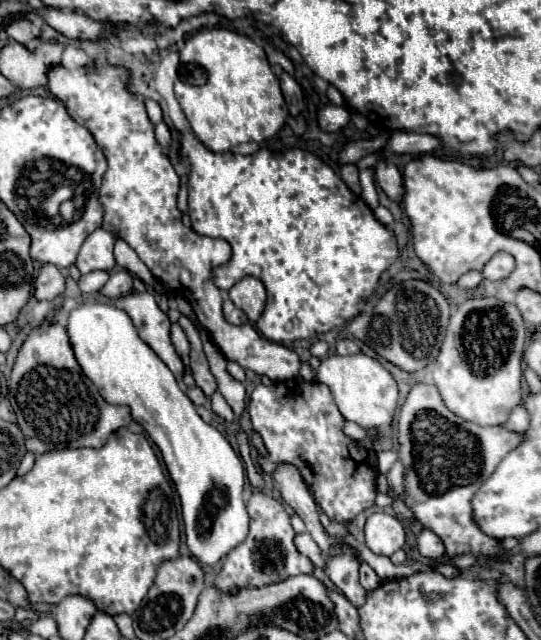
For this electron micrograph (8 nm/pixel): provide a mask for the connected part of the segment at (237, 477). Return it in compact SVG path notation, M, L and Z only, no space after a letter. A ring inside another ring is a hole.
M84 303L68 315L68 337L84 375L108 403L128 405L132 417L160 447L166 469L182 501L186 545L202 565L216 565L248 531L248 511L242 501L244 467L220 431L204 423L194 403L178 387L164 361L138 337L126 311L106 303Z

